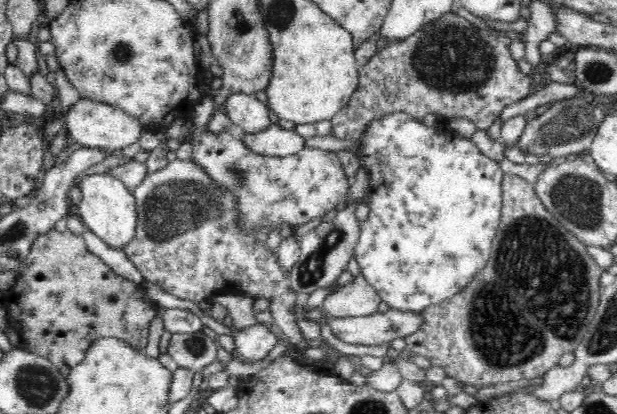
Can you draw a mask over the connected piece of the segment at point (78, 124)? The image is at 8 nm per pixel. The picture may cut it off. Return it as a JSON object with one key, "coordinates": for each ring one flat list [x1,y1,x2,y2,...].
{"coordinates":[[77,99,65,115,64,133,70,143,101,150,122,150,127,145,138,141,139,134,144,129,134,119,106,103,90,99]]}

